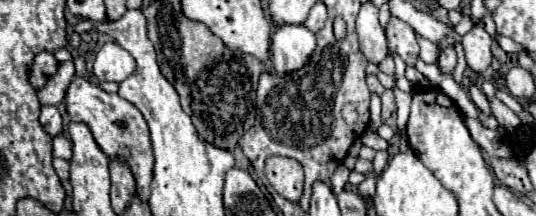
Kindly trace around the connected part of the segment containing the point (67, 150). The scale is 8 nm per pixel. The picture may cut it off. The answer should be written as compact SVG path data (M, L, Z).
M62 134L54 138L54 156L56 158L62 158L62 160L70 160L72 158L72 144Z

